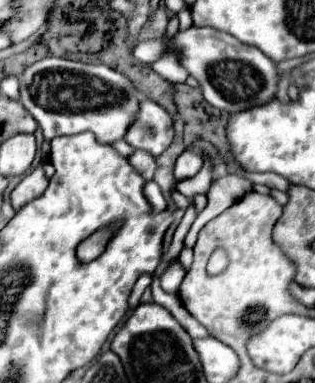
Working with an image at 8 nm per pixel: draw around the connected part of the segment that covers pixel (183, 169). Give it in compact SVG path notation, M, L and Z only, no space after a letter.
M186 149L178 159L176 159L176 167L174 167L174 177L176 181L184 181L184 179L190 179L194 177L200 169L202 169L202 155L198 155L196 151L190 151Z

